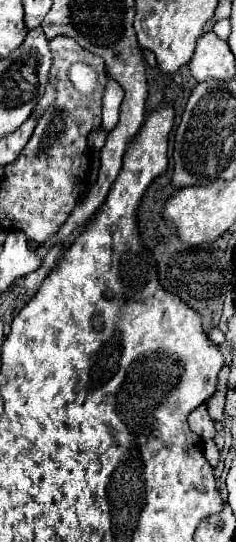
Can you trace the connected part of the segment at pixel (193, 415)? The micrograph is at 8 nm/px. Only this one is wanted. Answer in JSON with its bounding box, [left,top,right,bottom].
[187,403,215,439]

